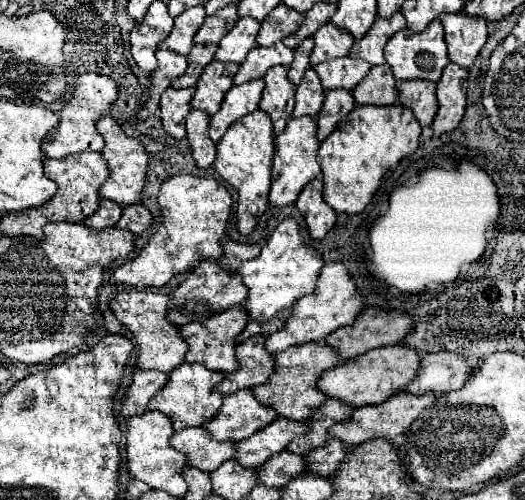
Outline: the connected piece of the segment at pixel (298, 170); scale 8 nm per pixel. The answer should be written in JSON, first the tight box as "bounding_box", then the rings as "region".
{"bounding_box":[270,117,320,207],"region":[[[298,117],[290,119],[286,129],[276,137],[276,157],[272,165],[272,189],[270,189],[270,205],[282,207],[290,205],[298,199],[302,187],[316,179],[320,175],[320,163],[318,163],[318,149],[320,141],[316,137],[316,119],[310,117]]]}

